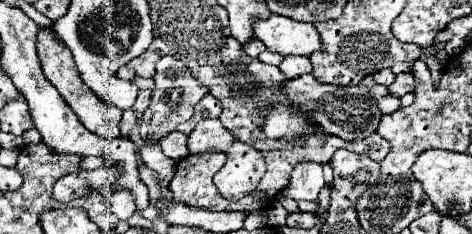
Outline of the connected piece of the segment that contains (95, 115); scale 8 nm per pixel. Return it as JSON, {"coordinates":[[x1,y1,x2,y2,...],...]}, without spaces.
{"coordinates":[[39,27,39,33,37,33,37,55,41,59,41,67,43,67,43,75,47,77,47,81,59,91,59,95,65,99,65,103,75,111,75,115,79,117,79,121,85,125,87,131,95,133,95,135,101,135,101,137,119,137,121,131,119,131,119,121,121,121,121,109,115,107,115,105,109,105,105,101,101,101,85,83,83,79,79,77,79,71,75,67,75,61,73,61,73,55,71,51,55,39,51,27]]}

